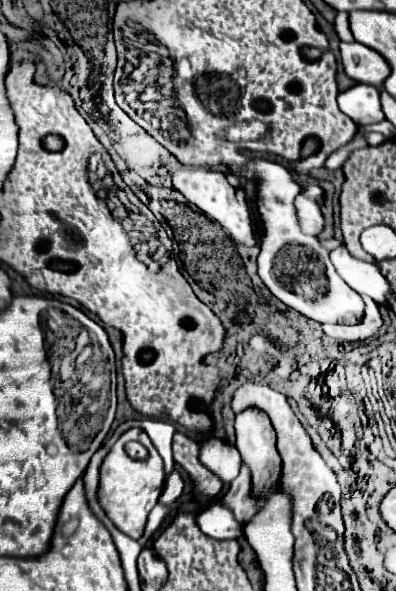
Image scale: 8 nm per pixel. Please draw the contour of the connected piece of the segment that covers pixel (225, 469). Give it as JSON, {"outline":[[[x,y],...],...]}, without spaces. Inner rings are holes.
{"outline":[[[222,448],[222,454],[200,454],[200,462],[222,480],[232,480],[242,466],[242,458],[236,448]]]}

